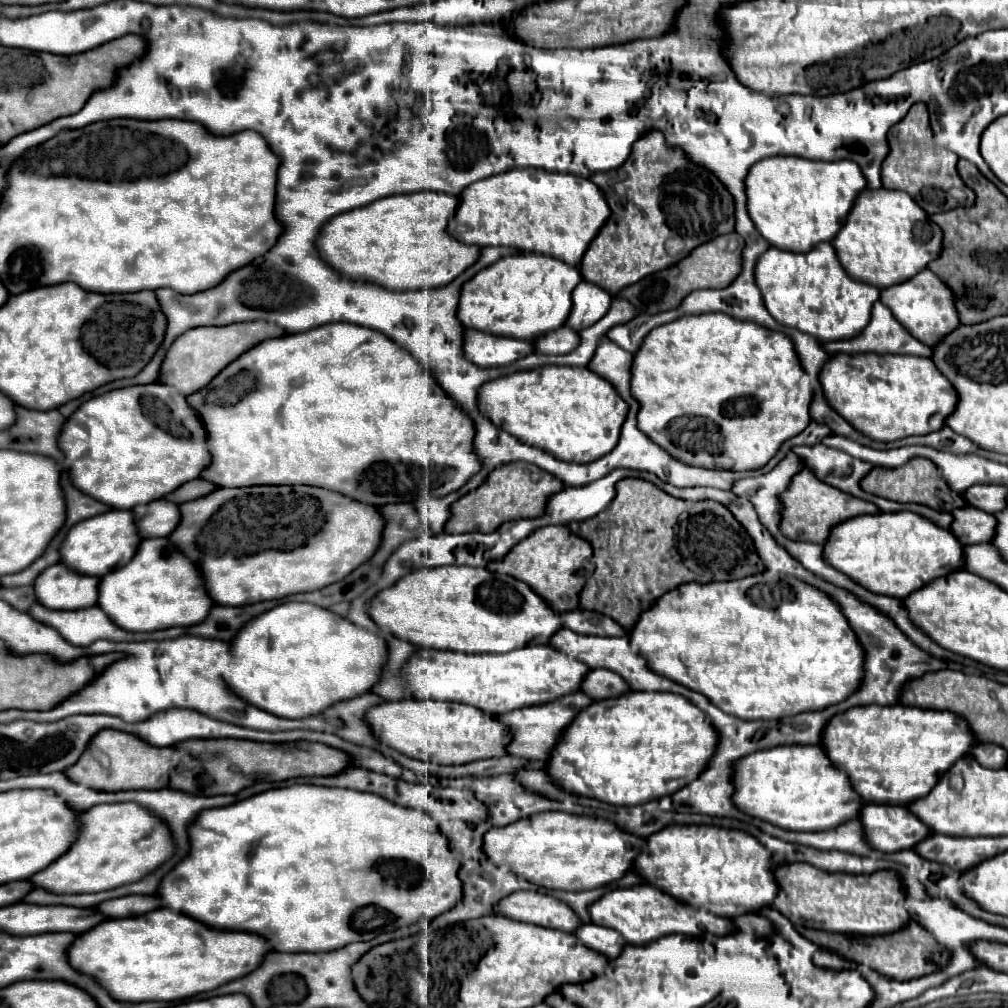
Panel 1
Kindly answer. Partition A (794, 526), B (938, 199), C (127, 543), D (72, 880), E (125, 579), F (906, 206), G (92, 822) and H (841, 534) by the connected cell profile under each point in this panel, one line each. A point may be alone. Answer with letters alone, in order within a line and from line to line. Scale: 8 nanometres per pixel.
A
B
C
D G
E
F
H

